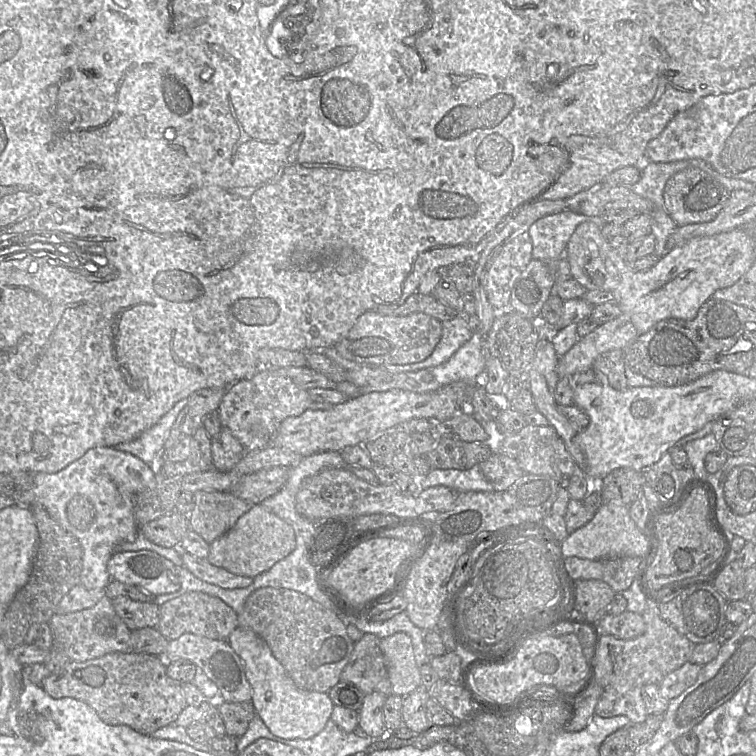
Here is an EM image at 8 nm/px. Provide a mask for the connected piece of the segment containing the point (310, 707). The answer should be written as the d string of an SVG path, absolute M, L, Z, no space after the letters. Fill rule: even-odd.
M237 626L227 639L234 652L240 657L247 681L252 689L252 705L269 731L283 739L309 739L319 734L331 717L334 705L328 693L307 691L298 688L287 675L282 664L273 656L267 643L249 628Z

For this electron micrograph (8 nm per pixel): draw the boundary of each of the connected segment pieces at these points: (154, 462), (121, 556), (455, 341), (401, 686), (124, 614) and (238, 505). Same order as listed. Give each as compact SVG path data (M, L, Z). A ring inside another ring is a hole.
M188 399L177 402L156 424L145 430L139 437L115 445L113 448L138 457L150 467L154 474L157 474L165 462L163 453L172 426L187 402Z
M151 550L114 553L107 563L111 580L138 586L154 596L178 591L179 567Z
M460 314L451 320L442 322L441 339L428 358L413 364L382 365L382 367L394 375L442 365L471 338L472 334L466 316Z
M405 632L382 638L380 649L384 656L392 694L406 696L421 685L412 640Z
M116 597L112 604L117 615L133 632L135 630L152 627L158 623L159 605L151 602L138 602L128 597Z
M197 491L194 498L195 507L188 515L189 527L209 544L255 505L229 491Z

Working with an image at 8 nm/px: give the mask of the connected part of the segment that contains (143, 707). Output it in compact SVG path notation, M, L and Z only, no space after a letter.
M135 651L112 652L84 662L69 660L60 670L44 678L40 686L52 698L71 697L86 703L106 724L127 725L141 734L151 735L174 723L187 706L181 683L168 677L166 665L161 656Z

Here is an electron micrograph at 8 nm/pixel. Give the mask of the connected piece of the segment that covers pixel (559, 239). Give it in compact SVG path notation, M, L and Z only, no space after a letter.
M571 208L535 221L528 229L532 240L532 259L547 263L553 269L557 261L565 257L568 241L576 227L591 221L601 227L605 224L600 216L587 216Z

